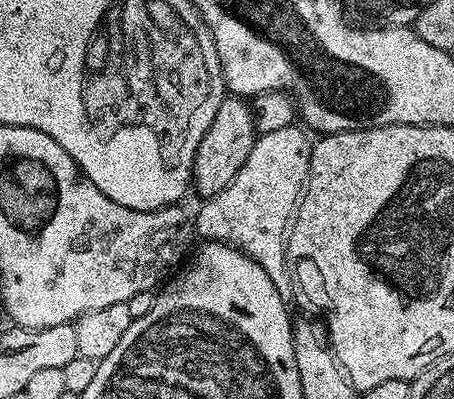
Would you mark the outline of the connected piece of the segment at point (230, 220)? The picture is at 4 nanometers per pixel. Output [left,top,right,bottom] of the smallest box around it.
[194,124,312,300]

